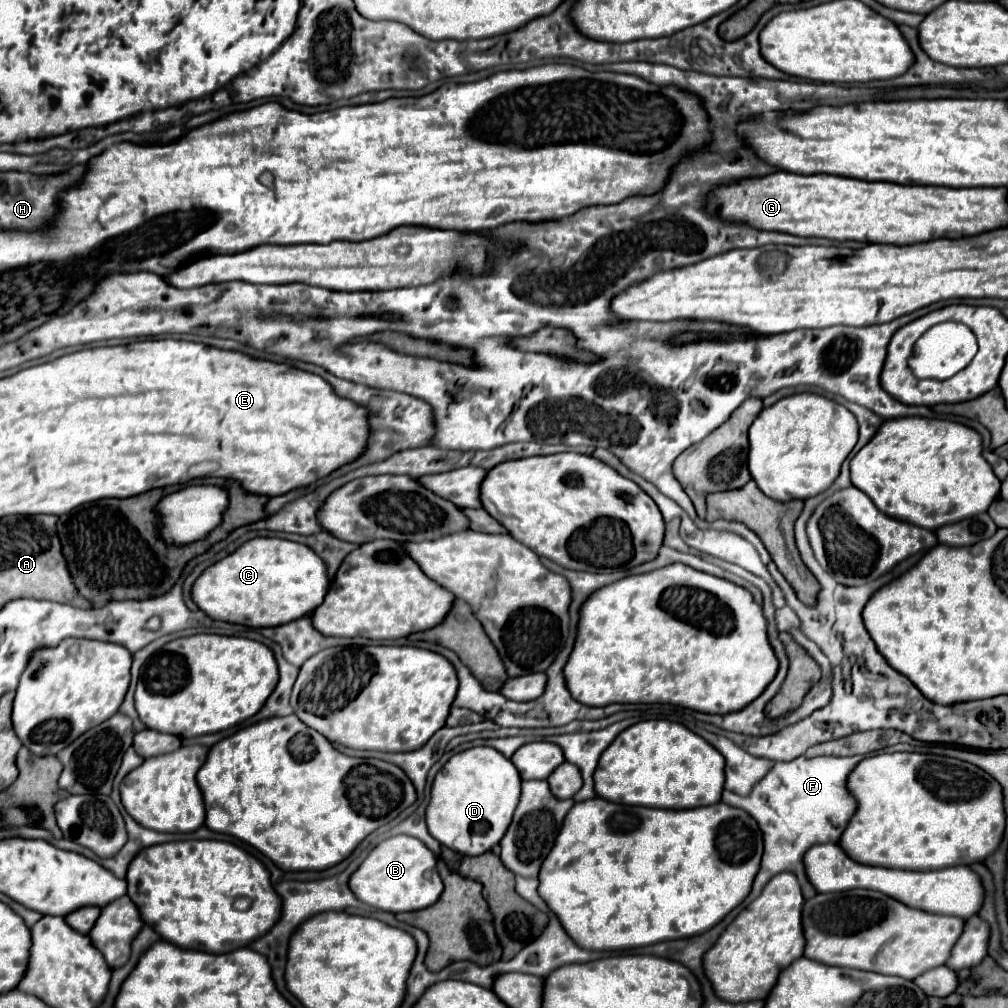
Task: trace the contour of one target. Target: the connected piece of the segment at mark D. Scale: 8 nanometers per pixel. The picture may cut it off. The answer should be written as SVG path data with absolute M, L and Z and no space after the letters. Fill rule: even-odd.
M472 747L448 759L438 771L426 807L430 835L452 851L480 855L490 851L506 833L520 799L518 769L492 747Z

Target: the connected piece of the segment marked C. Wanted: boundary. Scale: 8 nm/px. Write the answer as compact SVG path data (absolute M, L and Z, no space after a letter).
M256 537L208 567L194 583L192 597L212 619L246 627L278 627L314 613L328 589L328 567L308 545L276 537Z

